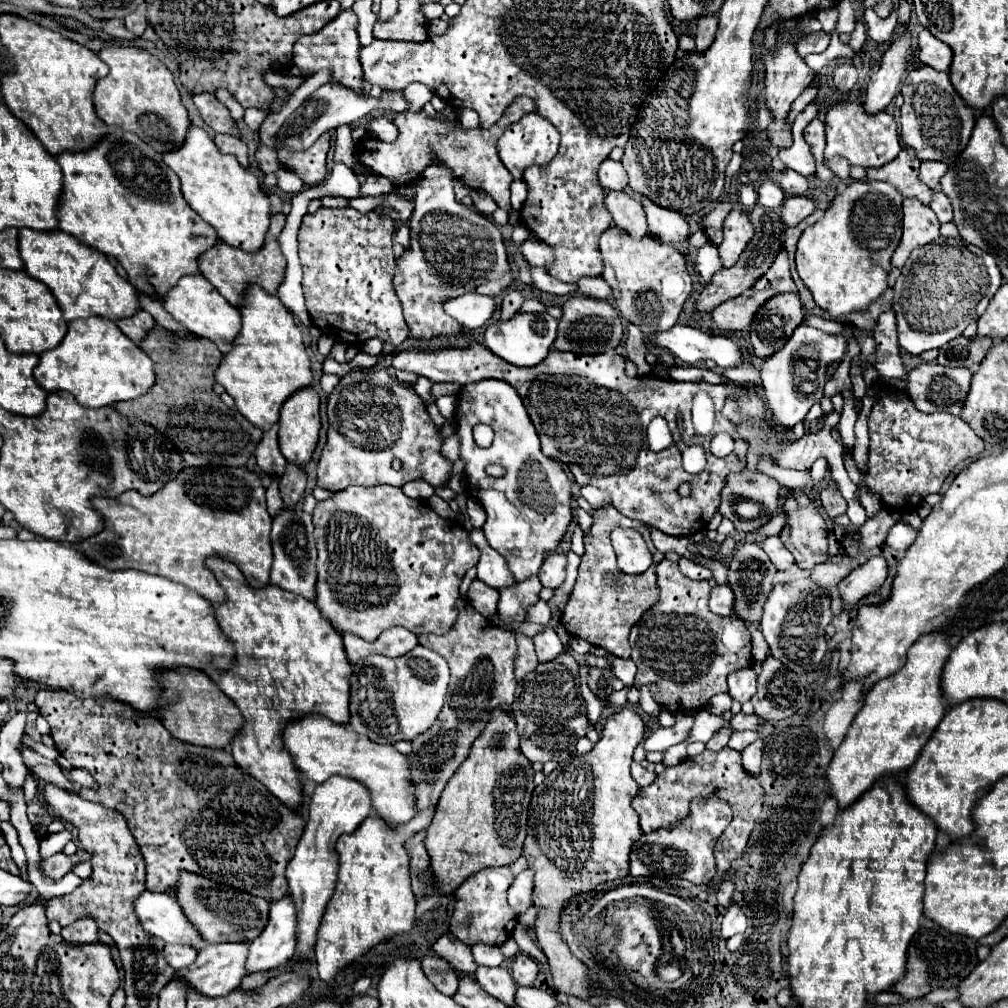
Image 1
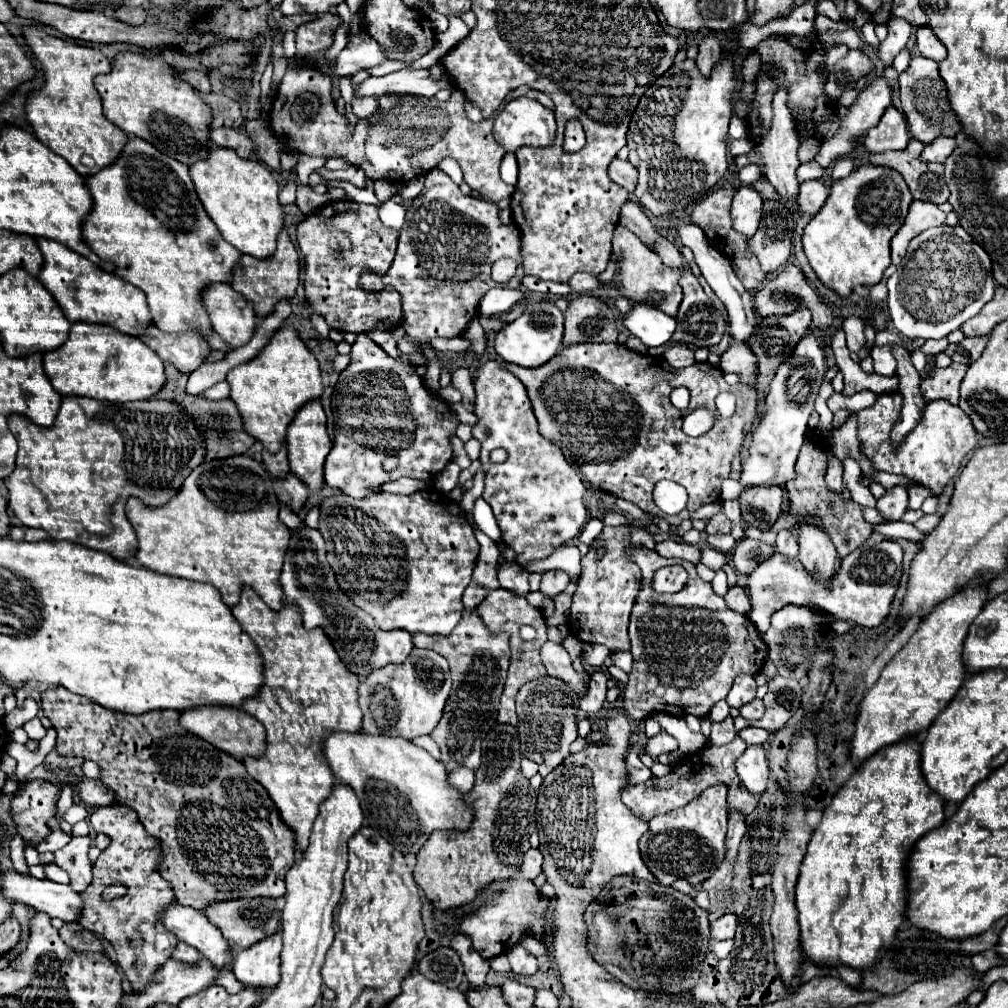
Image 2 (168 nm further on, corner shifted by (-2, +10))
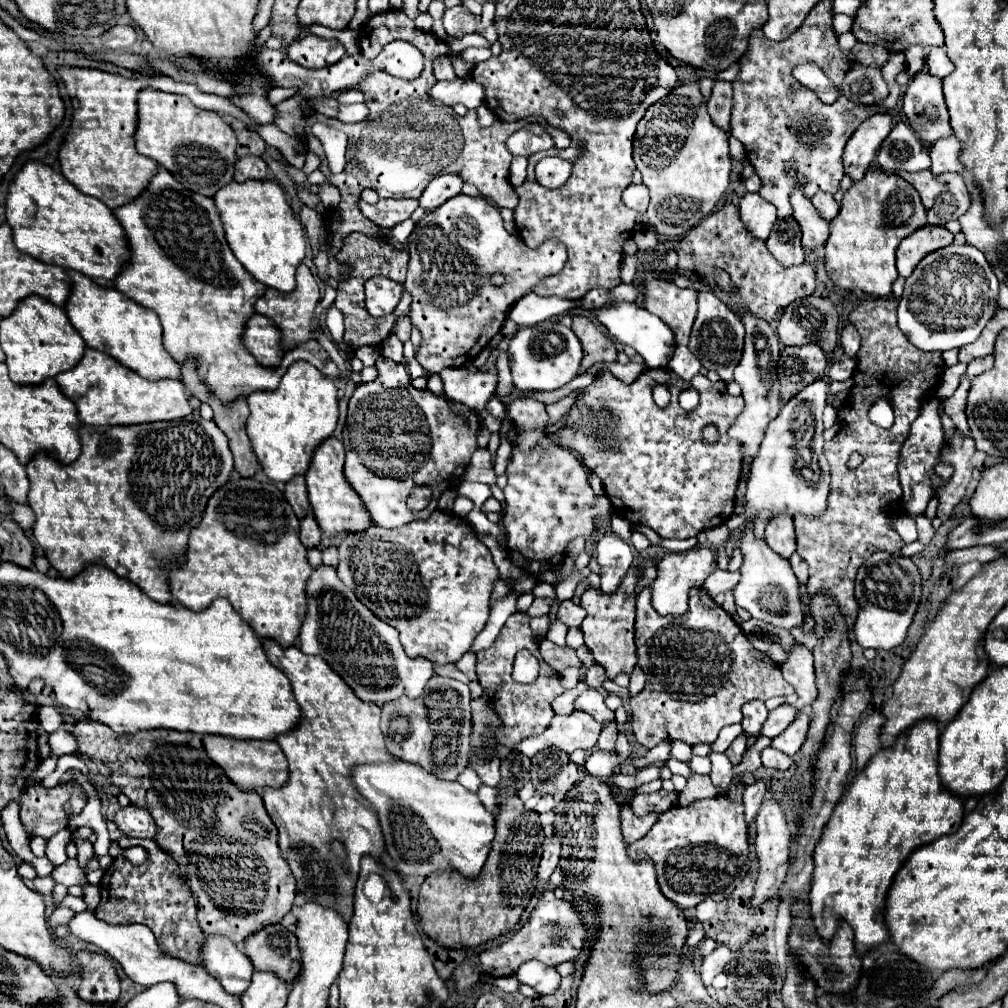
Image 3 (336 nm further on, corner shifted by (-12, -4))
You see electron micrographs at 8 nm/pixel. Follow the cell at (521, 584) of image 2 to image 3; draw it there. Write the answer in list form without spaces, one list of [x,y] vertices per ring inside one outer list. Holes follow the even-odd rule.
[[[536,598],[536,600],[532,602],[530,610],[528,610],[528,616],[534,618],[534,616],[544,616],[544,614],[548,614],[550,604],[552,604],[552,600],[548,600],[548,598]]]

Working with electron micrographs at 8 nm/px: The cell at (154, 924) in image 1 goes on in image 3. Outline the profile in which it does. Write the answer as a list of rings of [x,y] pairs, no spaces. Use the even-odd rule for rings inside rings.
[[[206,936],[202,958],[206,972],[220,980],[228,994],[242,996],[252,982],[252,960],[224,936]]]

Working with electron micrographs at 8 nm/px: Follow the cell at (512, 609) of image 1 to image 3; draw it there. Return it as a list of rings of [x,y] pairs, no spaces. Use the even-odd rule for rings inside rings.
[[[522,612],[512,614],[506,620],[506,624],[502,626],[494,646],[484,652],[478,652],[478,662],[476,662],[478,682],[484,688],[484,692],[490,694],[490,700],[494,702],[494,712],[500,718],[500,730],[496,734],[496,740],[506,746],[518,744],[522,738],[528,738],[530,734],[544,732],[554,716],[550,704],[556,696],[560,696],[564,692],[564,688],[560,686],[560,680],[558,680],[558,672],[554,668],[550,668],[546,662],[540,662],[540,674],[532,684],[518,684],[512,680],[512,664],[514,664],[514,656],[518,650],[526,648],[540,660],[538,640],[532,636],[528,622],[530,622],[530,618],[526,614],[522,614]]]

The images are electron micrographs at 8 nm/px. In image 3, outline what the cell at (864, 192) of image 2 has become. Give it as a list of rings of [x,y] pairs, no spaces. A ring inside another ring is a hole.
[[[870,168],[866,176],[850,186],[844,192],[844,200],[840,206],[840,214],[830,222],[830,238],[826,248],[826,270],[836,286],[844,290],[862,290],[876,298],[886,298],[892,294],[892,282],[898,278],[896,270],[896,248],[898,244],[910,236],[914,230],[926,226],[924,206],[920,202],[918,192],[902,180],[898,174],[888,174],[880,168]]]

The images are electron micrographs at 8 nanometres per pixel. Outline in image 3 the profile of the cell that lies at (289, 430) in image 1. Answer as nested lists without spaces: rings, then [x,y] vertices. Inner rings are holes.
[[[330,438],[324,442],[316,454],[314,460],[306,472],[306,486],[308,486],[308,498],[312,504],[312,512],[320,524],[320,530],[324,536],[332,538],[338,534],[354,534],[354,532],[364,532],[366,528],[372,528],[372,516],[362,504],[360,496],[352,486],[346,482],[344,476],[344,446],[340,440]]]

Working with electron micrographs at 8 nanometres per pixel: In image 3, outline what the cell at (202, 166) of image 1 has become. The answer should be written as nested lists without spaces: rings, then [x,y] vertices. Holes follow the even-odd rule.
[[[248,180],[244,184],[232,182],[228,188],[216,192],[214,202],[224,222],[226,240],[238,262],[264,286],[284,294],[296,288],[296,268],[306,254],[304,226],[288,206],[282,188],[268,180]]]

